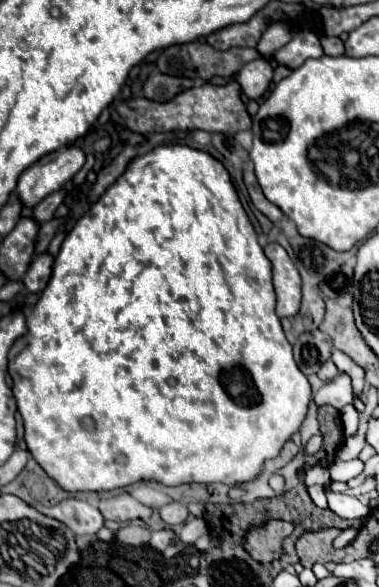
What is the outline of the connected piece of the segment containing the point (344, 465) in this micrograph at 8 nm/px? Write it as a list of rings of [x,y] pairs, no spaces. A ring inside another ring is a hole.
[[[359,459],[335,461],[331,467],[331,479],[337,479],[337,481],[351,481],[361,473],[363,473],[363,463]]]

